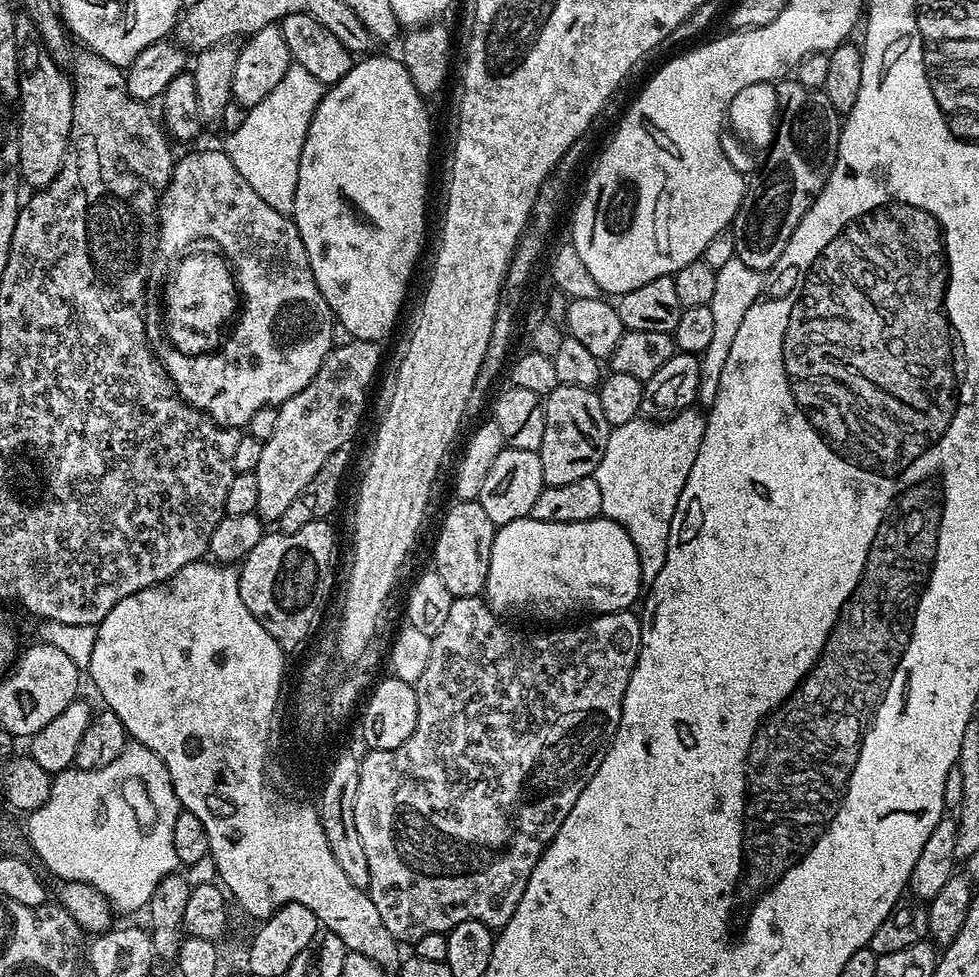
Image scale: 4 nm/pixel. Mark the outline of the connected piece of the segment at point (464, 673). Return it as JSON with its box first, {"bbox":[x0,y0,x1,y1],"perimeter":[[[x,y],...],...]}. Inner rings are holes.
{"bbox":[354,596,640,942],"perimeter":[[[480,596],[455,597],[450,606],[450,611],[446,613],[446,622],[442,622],[442,630],[438,630],[435,636],[432,637],[430,662],[426,662],[426,670],[423,672],[422,678],[418,678],[418,682],[414,686],[416,697],[418,698],[418,722],[416,723],[414,734],[410,734],[410,738],[406,738],[406,742],[402,742],[402,746],[398,746],[394,750],[369,751],[367,753],[368,757],[363,757],[360,760],[358,794],[354,798],[354,826],[358,826],[358,838],[362,838],[362,847],[366,849],[366,862],[370,870],[370,882],[366,891],[368,897],[374,902],[374,906],[378,906],[378,914],[382,914],[382,922],[386,922],[390,934],[394,934],[397,942],[404,942],[404,940],[415,942],[418,938],[422,938],[422,934],[430,934],[431,932],[447,934],[454,926],[458,926],[458,922],[466,922],[467,920],[477,920],[493,930],[504,928],[506,922],[510,922],[514,910],[518,910],[518,902],[526,890],[526,882],[530,878],[534,866],[542,858],[542,854],[548,848],[549,842],[558,834],[562,822],[566,822],[566,814],[570,814],[570,810],[574,810],[574,802],[578,802],[578,794],[582,794],[582,790],[586,790],[586,782],[590,782],[590,778],[594,778],[594,770],[598,770],[598,766],[602,766],[602,758],[612,744],[614,734],[620,725],[626,686],[630,682],[630,674],[638,662],[638,650],[640,649],[640,617],[635,611],[611,612],[601,616],[592,616],[585,619],[588,621],[585,624],[578,625],[577,628],[556,626],[553,627],[556,628],[553,632],[519,632],[518,629],[511,628],[510,625],[503,624],[500,620],[503,619],[488,607]]]}

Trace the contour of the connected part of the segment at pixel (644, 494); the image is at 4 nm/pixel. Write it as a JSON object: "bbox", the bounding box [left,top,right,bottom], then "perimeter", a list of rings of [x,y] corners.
{"bbox":[593,410,707,592],"perimeter":[[[697,410],[682,411],[661,422],[639,416],[615,425],[608,433],[602,460],[593,472],[602,495],[601,515],[623,526],[638,550],[640,588],[644,592],[652,588],[665,565],[674,510],[702,444],[707,417]]]}

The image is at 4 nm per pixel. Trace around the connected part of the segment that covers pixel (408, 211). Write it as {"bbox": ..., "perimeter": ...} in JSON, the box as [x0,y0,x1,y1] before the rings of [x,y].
{"bbox":[290,54,432,342],"perimeter":[[[368,54],[357,59],[346,74],[346,78],[331,85],[318,102],[314,118],[310,122],[310,130],[306,134],[306,142],[302,146],[302,158],[298,166],[298,186],[294,194],[294,210],[290,215],[296,222],[302,246],[306,246],[314,282],[318,282],[318,290],[322,290],[322,298],[326,298],[335,323],[341,328],[350,330],[350,334],[357,340],[380,342],[383,336],[391,334],[392,327],[400,316],[404,295],[408,292],[408,279],[412,276],[412,267],[415,266],[416,259],[420,256],[420,247],[424,244],[424,211],[428,208],[428,163],[432,160],[432,116],[428,113],[429,101],[414,86],[403,59],[396,57],[395,60],[392,56],[376,55]]]}

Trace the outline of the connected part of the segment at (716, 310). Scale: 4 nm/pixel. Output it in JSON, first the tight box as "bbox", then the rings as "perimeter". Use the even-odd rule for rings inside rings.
{"bbox":[699,259,765,406],"perimeter":[[[732,259],[726,266],[716,269],[714,278],[714,298],[708,304],[710,314],[714,314],[714,338],[710,338],[710,346],[700,356],[700,394],[699,403],[710,406],[714,402],[714,394],[718,394],[718,378],[722,374],[722,366],[726,366],[726,357],[730,355],[730,346],[738,335],[738,326],[742,326],[742,318],[746,318],[746,310],[754,306],[754,302],[764,292],[765,273],[746,266],[746,262]]]}

